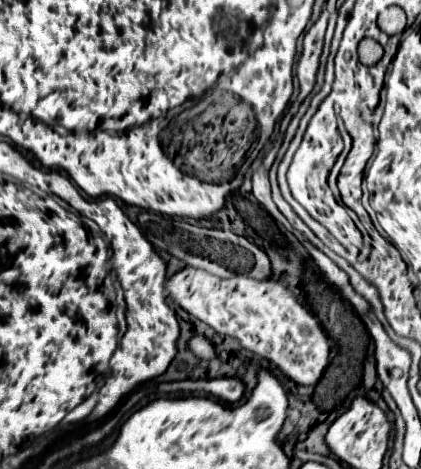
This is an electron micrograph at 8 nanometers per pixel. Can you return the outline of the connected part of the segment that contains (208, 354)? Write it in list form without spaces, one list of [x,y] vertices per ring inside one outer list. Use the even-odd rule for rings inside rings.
[[[192,335],[190,339],[188,339],[188,349],[196,355],[196,357],[200,357],[200,359],[214,359],[216,357],[216,349],[214,349],[214,343],[206,337],[206,335]]]

